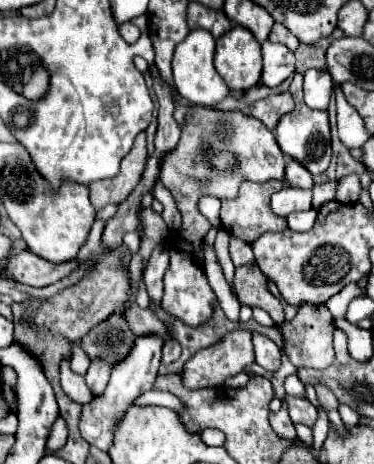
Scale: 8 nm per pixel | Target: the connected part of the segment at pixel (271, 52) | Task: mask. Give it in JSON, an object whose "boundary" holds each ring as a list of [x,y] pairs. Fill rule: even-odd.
{"boundary":[[[265,40],[261,44],[261,54],[263,54],[263,84],[265,86],[279,86],[287,76],[295,72],[295,56],[289,48],[283,44],[273,44]]]}

